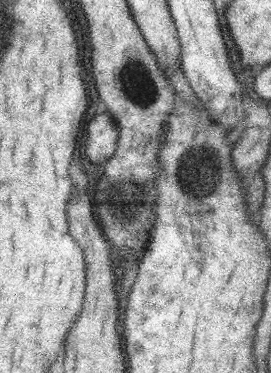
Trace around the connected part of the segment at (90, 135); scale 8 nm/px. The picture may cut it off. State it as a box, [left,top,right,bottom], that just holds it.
[84,112,119,164]

